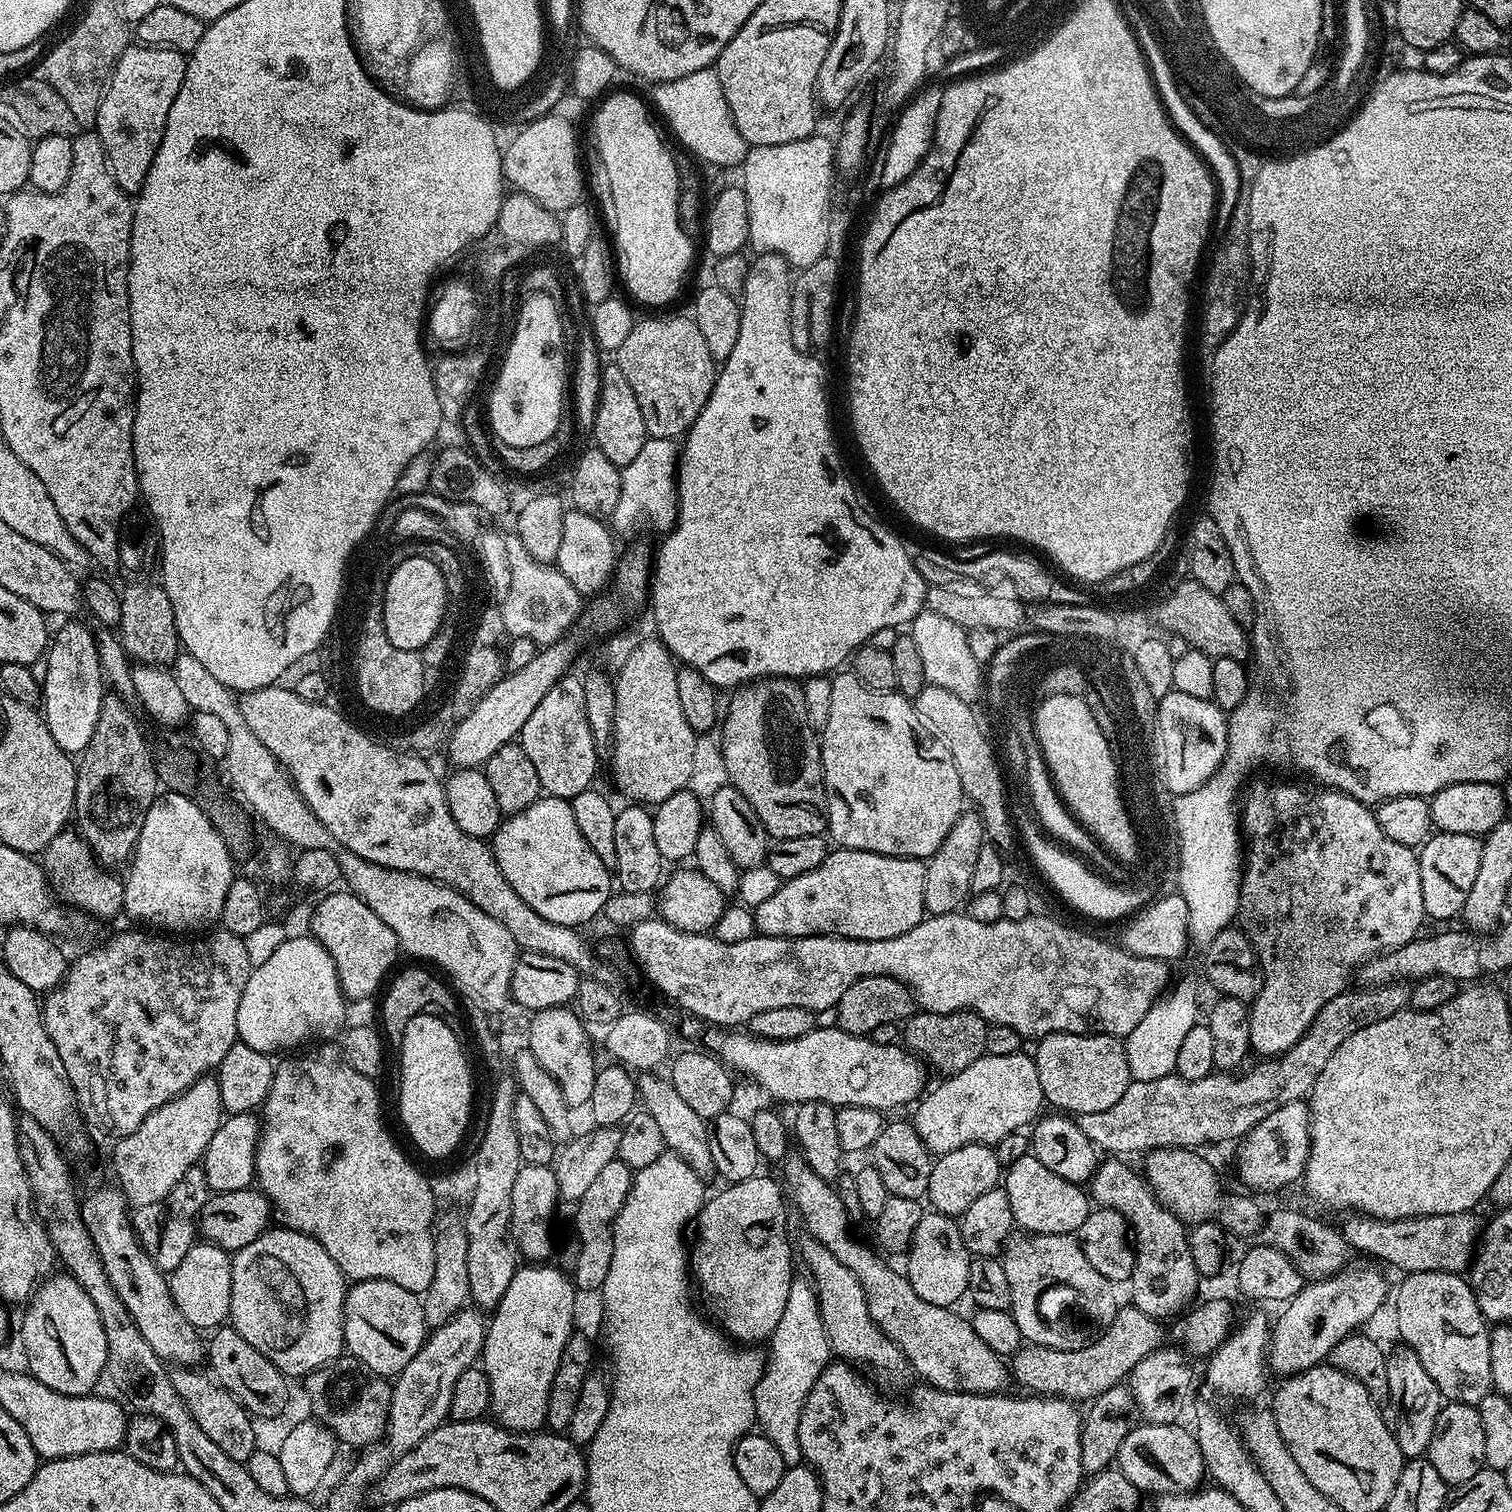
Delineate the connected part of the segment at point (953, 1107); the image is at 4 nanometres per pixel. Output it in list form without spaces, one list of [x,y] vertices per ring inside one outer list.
[[[1020,1050],[1005,1056],[985,1054],[970,1062],[966,1070],[941,1079],[941,1084],[915,1105],[916,1113],[910,1116],[910,1123],[924,1147],[936,1156],[945,1156],[950,1150],[958,1150],[971,1144],[994,1146],[1002,1138],[1006,1138],[1006,1134],[1027,1129],[1041,1115],[1040,1107],[1045,1107],[1046,1101],[1042,1094],[1042,1082],[1038,1082],[1036,1061],[1031,1055],[1023,1054]]]

